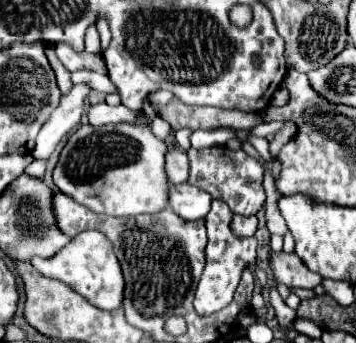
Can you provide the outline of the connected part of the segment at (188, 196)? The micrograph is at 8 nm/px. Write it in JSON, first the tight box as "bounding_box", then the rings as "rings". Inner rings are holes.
{"bounding_box":[169,183,213,221],"rings":[[[191,183],[171,185],[169,189],[169,207],[187,221],[203,219],[211,209],[211,201],[213,197],[207,195],[207,191],[201,191]]]}

